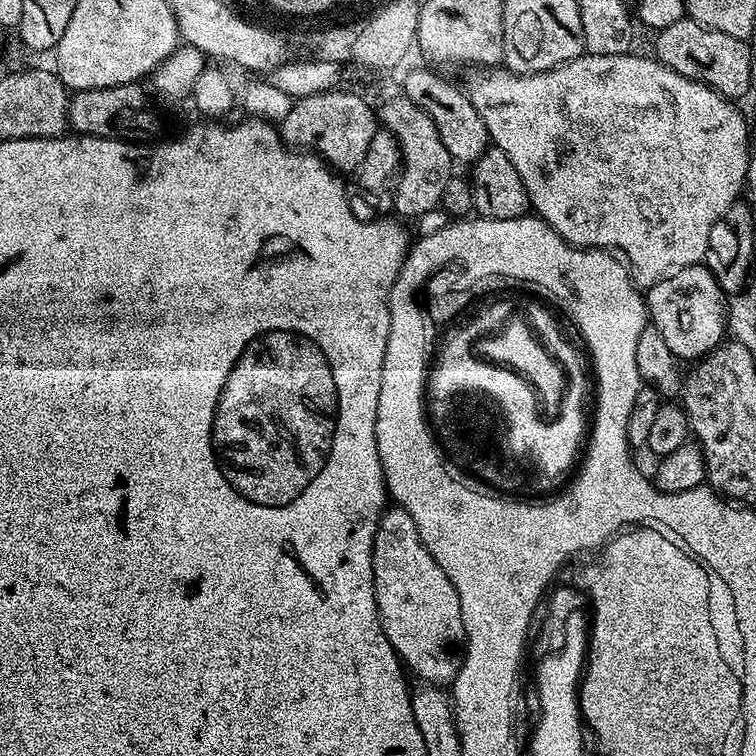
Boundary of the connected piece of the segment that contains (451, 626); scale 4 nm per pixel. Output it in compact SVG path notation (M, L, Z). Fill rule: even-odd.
M399 506L385 507L380 516L378 530L372 547L372 569L374 570L374 594L376 609L380 615L380 625L390 642L390 646L400 657L403 667L412 672L425 684L451 685L462 663L462 645L465 643L462 606L458 602L458 590L446 578L442 566L434 562L430 550L414 526L414 518Z

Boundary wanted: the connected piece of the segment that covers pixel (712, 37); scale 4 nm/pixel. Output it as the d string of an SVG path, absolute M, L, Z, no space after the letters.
M687 18L674 22L674 26L659 29L655 36L655 59L670 70L713 88L719 96L727 96L733 102L739 101L739 96L748 96L750 74L754 71L748 40L730 38L730 34L722 34Z

